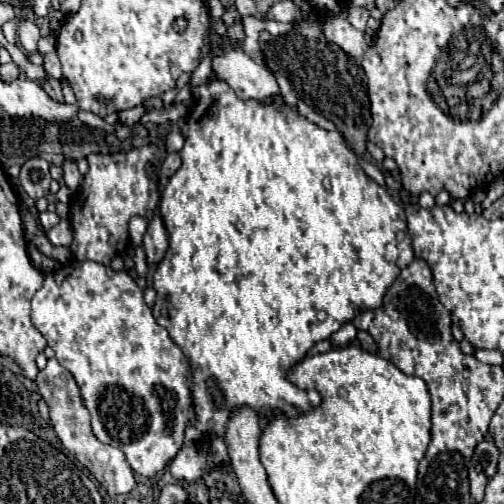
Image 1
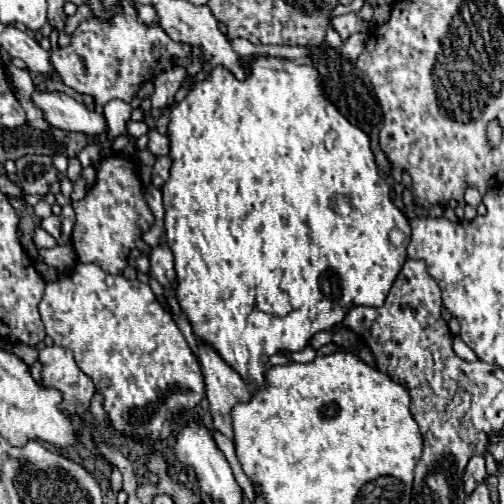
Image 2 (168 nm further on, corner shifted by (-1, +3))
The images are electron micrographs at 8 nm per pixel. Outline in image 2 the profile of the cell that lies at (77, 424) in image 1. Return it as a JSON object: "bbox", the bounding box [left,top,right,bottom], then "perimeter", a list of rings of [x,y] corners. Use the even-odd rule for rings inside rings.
{"bbox":[38,346,96,416],"perimeter":[[[46,346],[40,350],[38,360],[42,362],[42,382],[58,388],[64,394],[62,408],[68,414],[84,416],[90,400],[96,392],[94,382],[76,366],[70,350],[60,346]]]}

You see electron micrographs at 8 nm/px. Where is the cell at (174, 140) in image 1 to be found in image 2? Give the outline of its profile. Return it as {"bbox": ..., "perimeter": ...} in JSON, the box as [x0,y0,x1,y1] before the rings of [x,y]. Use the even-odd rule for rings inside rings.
{"bbox":[148,130,168,156],"perimeter":[[[148,130],[148,150],[154,156],[166,156],[168,154],[168,138],[158,134],[158,130]]]}

